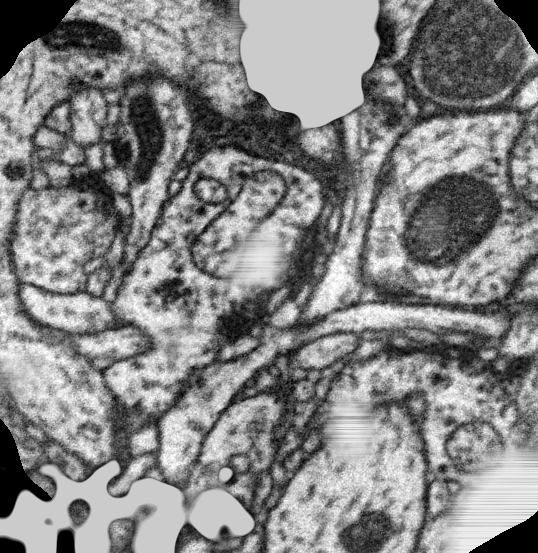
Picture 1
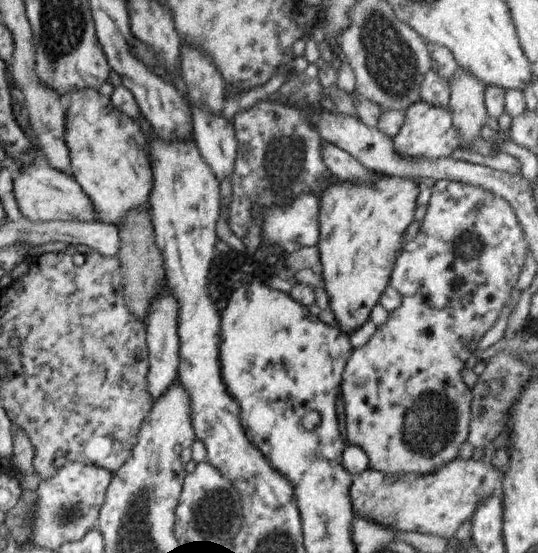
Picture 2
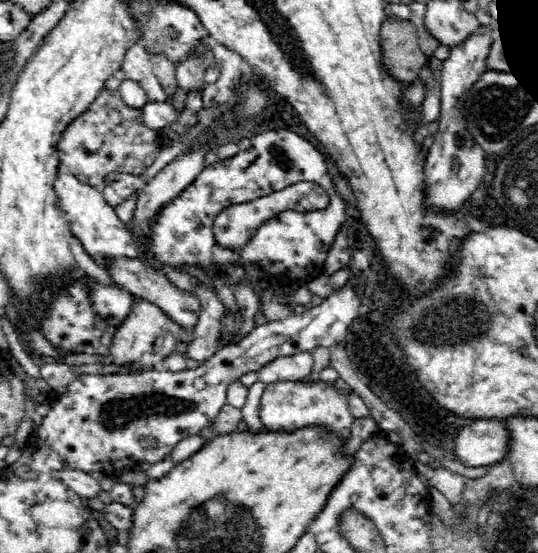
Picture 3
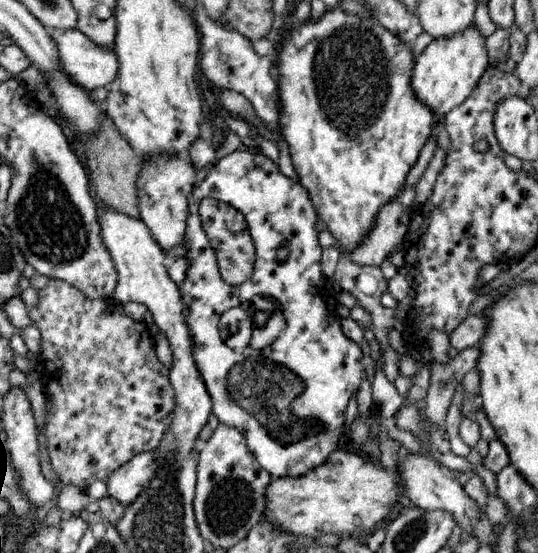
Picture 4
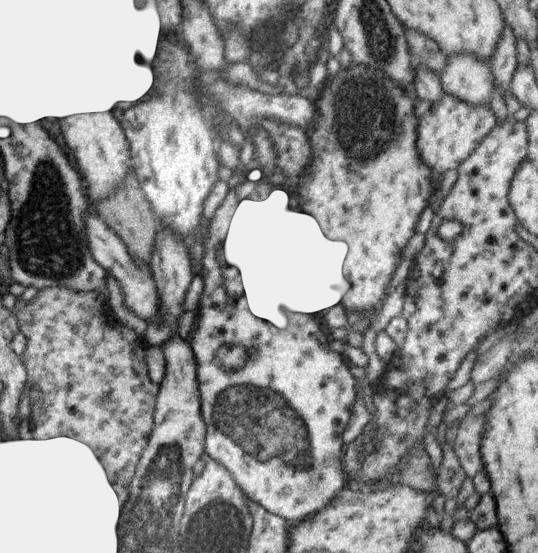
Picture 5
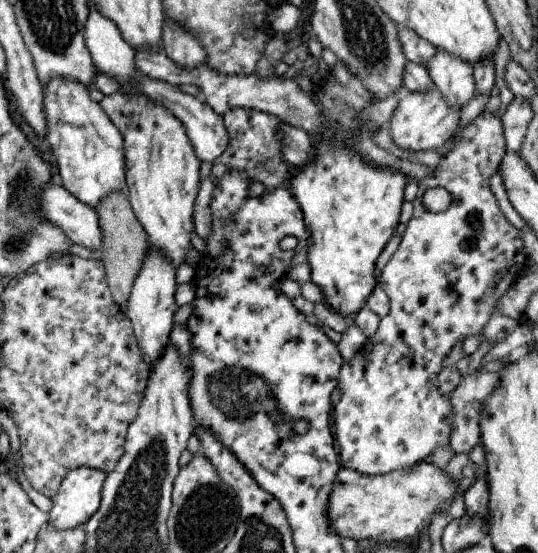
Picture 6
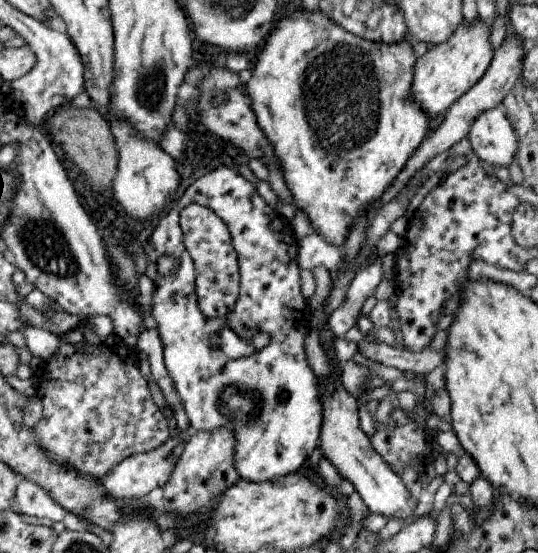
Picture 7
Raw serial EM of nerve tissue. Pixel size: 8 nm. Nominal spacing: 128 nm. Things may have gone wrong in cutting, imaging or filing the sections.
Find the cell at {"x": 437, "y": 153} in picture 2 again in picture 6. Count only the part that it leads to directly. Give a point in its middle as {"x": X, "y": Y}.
{"x": 423, "y": 121}

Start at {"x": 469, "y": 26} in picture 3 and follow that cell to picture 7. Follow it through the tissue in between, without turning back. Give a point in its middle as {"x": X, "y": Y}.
{"x": 15, "y": 63}

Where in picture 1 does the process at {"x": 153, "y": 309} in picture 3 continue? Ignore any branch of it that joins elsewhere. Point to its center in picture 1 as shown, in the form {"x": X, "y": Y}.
{"x": 182, "y": 428}

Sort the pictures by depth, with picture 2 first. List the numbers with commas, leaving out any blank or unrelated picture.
2, 6, 5, 4, 7, 1, 3

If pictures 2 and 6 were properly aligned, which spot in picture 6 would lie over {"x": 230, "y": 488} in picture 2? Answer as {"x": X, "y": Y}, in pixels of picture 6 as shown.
{"x": 220, "y": 493}

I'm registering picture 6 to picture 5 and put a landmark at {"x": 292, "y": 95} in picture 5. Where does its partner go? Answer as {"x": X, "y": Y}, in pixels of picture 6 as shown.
{"x": 271, "y": 75}

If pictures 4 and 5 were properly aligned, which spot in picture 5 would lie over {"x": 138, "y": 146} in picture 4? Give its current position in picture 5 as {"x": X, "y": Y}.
{"x": 145, "y": 172}

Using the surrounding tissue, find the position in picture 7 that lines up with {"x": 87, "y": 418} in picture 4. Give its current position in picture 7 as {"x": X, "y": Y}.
{"x": 64, "y": 424}

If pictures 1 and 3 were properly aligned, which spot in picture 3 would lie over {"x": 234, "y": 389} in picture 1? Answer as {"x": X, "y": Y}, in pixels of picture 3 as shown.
{"x": 181, "y": 355}

